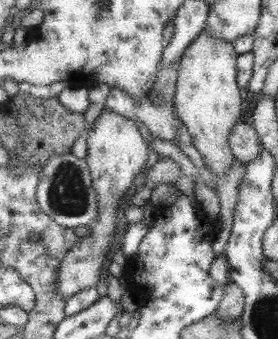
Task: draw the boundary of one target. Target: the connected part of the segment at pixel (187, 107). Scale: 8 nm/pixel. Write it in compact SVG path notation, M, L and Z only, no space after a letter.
M207 28L187 48L180 61L174 105L206 167L217 176L225 176L237 161L229 138L233 135L233 127L241 121L243 115L243 97L238 84L238 58L231 42L215 38Z

